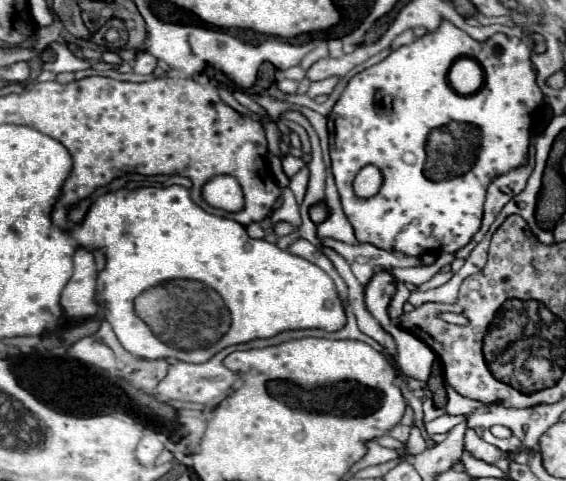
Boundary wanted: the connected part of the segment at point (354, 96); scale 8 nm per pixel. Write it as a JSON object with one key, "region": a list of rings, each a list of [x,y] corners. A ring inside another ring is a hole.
{"region":[[[446,20],[440,24],[438,30],[428,32],[426,36],[414,40],[408,46],[392,50],[388,58],[384,58],[376,66],[366,68],[364,72],[356,74],[348,82],[348,86],[342,92],[340,100],[336,102],[332,114],[329,115],[328,122],[331,170],[334,178],[336,178],[336,186],[338,186],[338,192],[340,192],[344,214],[348,216],[348,220],[352,222],[352,226],[356,230],[356,238],[360,242],[372,242],[372,244],[376,244],[376,246],[380,246],[384,250],[404,252],[408,256],[422,256],[426,252],[452,252],[454,254],[460,248],[464,248],[472,240],[472,236],[480,230],[480,224],[482,224],[482,196],[486,196],[486,184],[490,184],[490,180],[494,180],[494,176],[502,176],[502,172],[510,172],[510,168],[518,168],[518,164],[526,164],[528,148],[530,148],[530,126],[528,126],[530,118],[528,116],[532,114],[532,110],[542,100],[544,100],[544,94],[542,94],[542,90],[536,84],[536,70],[534,70],[532,60],[530,60],[530,50],[520,38],[510,38],[506,34],[494,34],[492,38],[488,38],[484,42],[478,42],[478,40],[470,38],[466,32],[462,32],[460,28],[456,28],[454,24],[450,24]],[[494,46],[500,46],[502,54],[494,54]],[[462,56],[484,58],[484,84],[482,84],[482,88],[478,92],[474,92],[470,96],[454,94],[450,84],[446,82],[446,74],[448,74],[452,62],[462,58]],[[366,164],[374,164],[376,168],[380,168],[380,172],[384,176],[384,182],[382,182],[382,188],[380,188],[380,192],[376,196],[372,196],[368,200],[362,200],[362,198],[354,196],[352,180],[358,174],[358,170],[364,168]]]}

